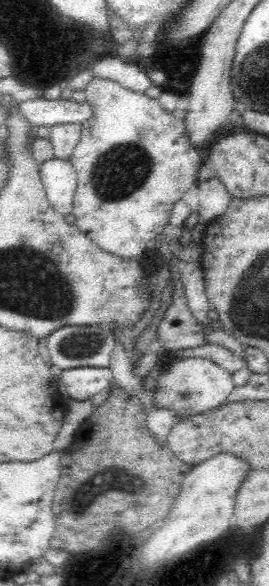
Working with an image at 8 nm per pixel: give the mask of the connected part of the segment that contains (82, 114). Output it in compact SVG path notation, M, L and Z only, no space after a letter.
M45 98L23 101L17 105L23 116L33 127L51 127L61 123L86 122L92 116L91 106L83 101L76 102L70 99L47 100Z

